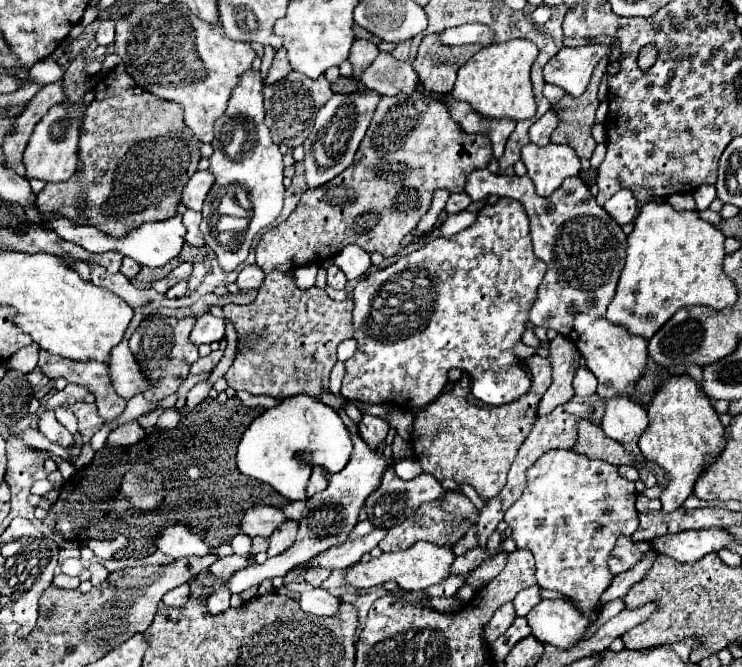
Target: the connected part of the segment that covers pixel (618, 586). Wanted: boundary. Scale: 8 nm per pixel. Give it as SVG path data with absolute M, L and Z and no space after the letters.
M649 550L649 554L645 554L645 558L643 558L641 562L637 562L637 566L633 566L633 570L627 570L625 574L615 576L613 582L611 582L611 586L601 594L599 602L601 602L601 604L607 604L607 602L611 602L611 600L623 598L623 596L627 594L627 590L629 590L635 582L639 582L639 580L645 576L645 572L651 568L651 562L653 562L655 558L657 558L657 552L655 552L655 550Z

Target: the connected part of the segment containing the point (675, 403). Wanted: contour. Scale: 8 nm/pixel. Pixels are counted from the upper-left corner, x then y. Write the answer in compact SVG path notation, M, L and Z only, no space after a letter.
M673 376L661 382L655 396L647 404L649 426L639 438L639 448L645 458L657 462L669 476L669 484L661 494L663 512L677 510L687 496L691 496L693 486L701 470L723 450L725 428L713 408L713 402L701 394L697 380L691 376Z

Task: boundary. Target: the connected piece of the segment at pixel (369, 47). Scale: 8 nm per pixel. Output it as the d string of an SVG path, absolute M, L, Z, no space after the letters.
M355 40L355 42L353 42L349 62L351 62L351 66L353 66L353 78L355 78L355 80L361 78L365 66L367 66L371 60L375 60L377 54L379 54L379 50L377 50L377 46L375 46L373 42L369 42L369 40Z

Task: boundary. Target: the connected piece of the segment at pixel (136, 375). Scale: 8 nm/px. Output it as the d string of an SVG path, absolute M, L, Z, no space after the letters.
M134 310L134 316L125 332L123 342L113 348L111 360L109 360L109 372L111 372L113 388L125 400L133 398L135 394L141 394L141 392L149 390L149 386L151 386L151 382L147 378L143 378L141 366L137 366L137 360L133 358L133 352L129 350L128 346L129 339L142 320L142 312Z

